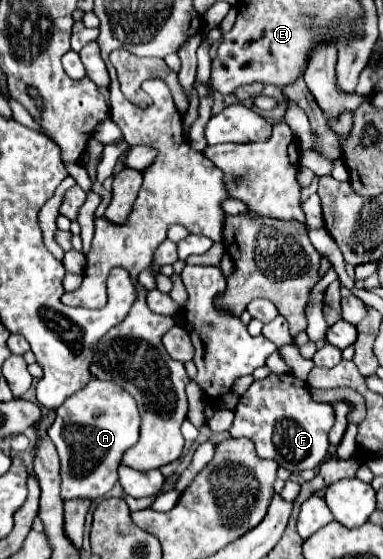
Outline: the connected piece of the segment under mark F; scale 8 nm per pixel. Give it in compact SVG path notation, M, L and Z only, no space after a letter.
M270 375L264 381L254 381L236 405L236 417L230 427L232 437L248 437L256 445L256 453L264 459L274 459L288 471L316 469L328 453L328 431L334 425L334 409L330 403L316 403L310 399L308 387L294 375Z

